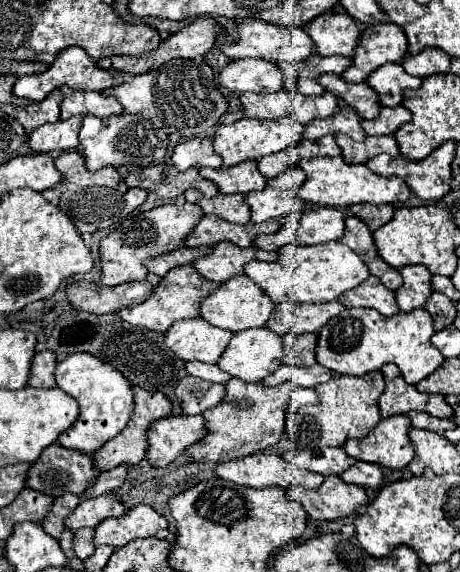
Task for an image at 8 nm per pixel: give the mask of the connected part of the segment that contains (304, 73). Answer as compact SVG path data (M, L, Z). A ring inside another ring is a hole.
M309 55L305 61L299 61L295 65L291 63L277 63L279 69L285 73L285 87L291 91L299 91L303 95L321 95L325 93L325 87L319 85L319 77L323 73L345 73L351 67L349 57L321 57L321 55Z

